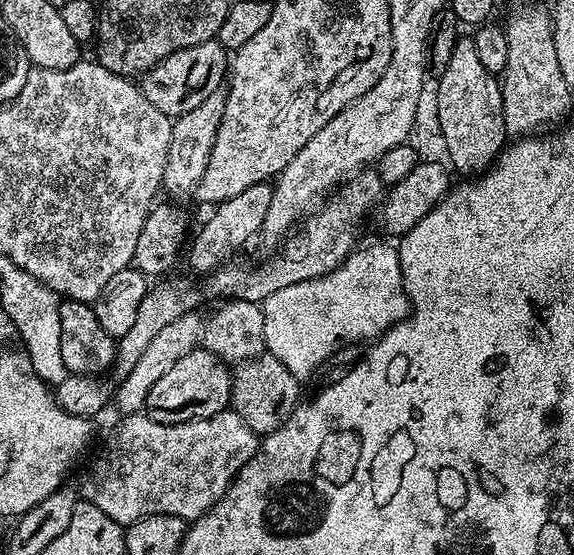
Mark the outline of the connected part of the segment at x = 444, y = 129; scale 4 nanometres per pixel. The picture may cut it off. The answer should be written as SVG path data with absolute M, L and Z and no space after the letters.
M471 37L458 38L455 53L451 53L451 62L436 80L437 83L437 123L441 126L441 139L445 142L445 151L449 154L448 162L453 162L454 172L462 171L462 176L473 177L489 170L497 156L507 146L507 132L503 121L503 93L498 76L489 74L483 67L475 41Z

